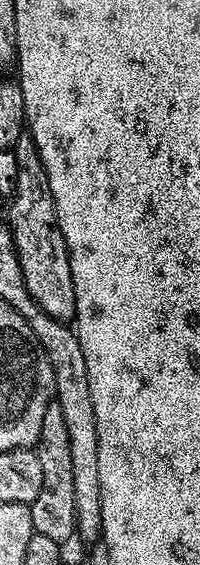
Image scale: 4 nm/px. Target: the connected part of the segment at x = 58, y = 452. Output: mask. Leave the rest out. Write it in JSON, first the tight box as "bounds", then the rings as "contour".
{"bounds":[30,403,78,543],"contour":[[[51,403],[48,411],[44,411],[44,419],[40,423],[40,439],[36,446],[40,459],[40,468],[44,475],[44,483],[40,487],[40,495],[30,505],[32,527],[35,533],[66,543],[75,536],[78,520],[76,519],[76,491],[72,479],[72,451],[68,444],[68,423],[64,423],[64,411],[60,411],[57,403]]]}

